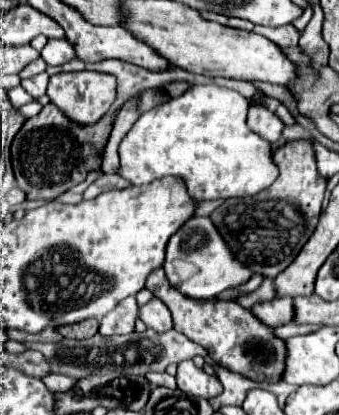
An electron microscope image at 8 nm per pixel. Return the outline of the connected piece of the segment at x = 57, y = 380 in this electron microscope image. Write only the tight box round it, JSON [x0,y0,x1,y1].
[42,373,78,393]

